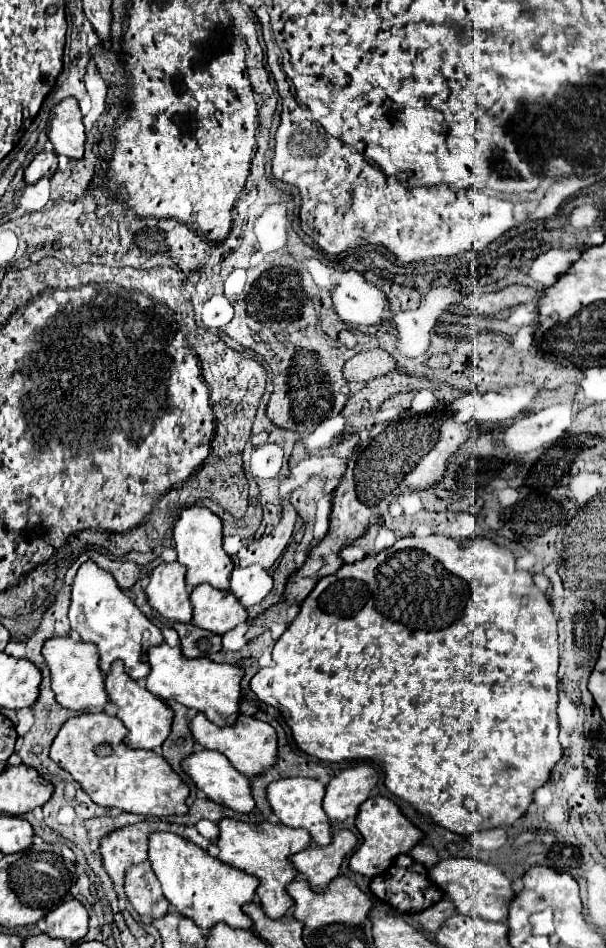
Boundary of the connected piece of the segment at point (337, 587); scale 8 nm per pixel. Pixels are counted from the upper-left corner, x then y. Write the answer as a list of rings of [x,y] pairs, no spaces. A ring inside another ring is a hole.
[[[444,535],[428,537],[402,537],[392,547],[380,551],[374,557],[364,557],[356,563],[342,565],[334,575],[322,577],[312,593],[300,605],[298,617],[288,625],[282,637],[272,649],[272,663],[262,667],[250,681],[250,689],[256,697],[276,707],[288,727],[296,745],[320,761],[372,761],[378,763],[388,775],[388,789],[412,803],[420,813],[430,815],[438,825],[468,835],[498,825],[512,825],[524,815],[532,803],[532,793],[542,787],[552,767],[562,759],[562,747],[558,743],[558,633],[556,617],[552,613],[548,597],[534,585],[528,571],[516,569],[516,557],[508,547],[502,547],[486,537],[472,537],[456,541]],[[464,797],[472,797],[476,809],[470,811],[464,805]]]

